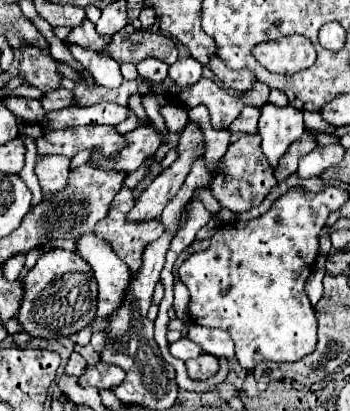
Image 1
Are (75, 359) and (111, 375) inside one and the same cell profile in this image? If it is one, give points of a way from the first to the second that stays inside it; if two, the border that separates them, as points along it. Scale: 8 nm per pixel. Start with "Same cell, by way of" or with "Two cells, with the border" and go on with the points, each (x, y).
Two cells, with the border (79, 378), (79, 376), (81, 376), (81, 374), (83, 374), (83, 372), (85, 372), (85, 370), (88, 368)

